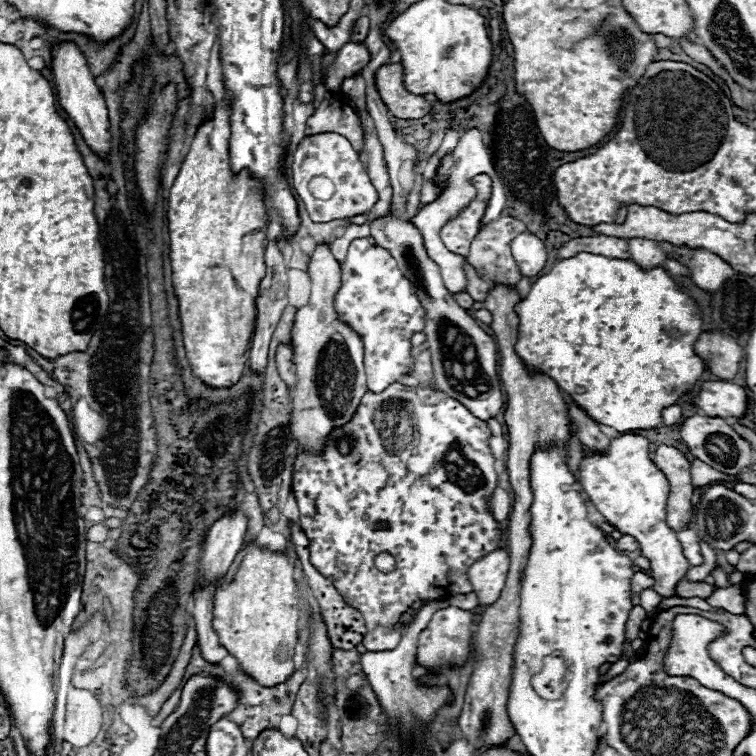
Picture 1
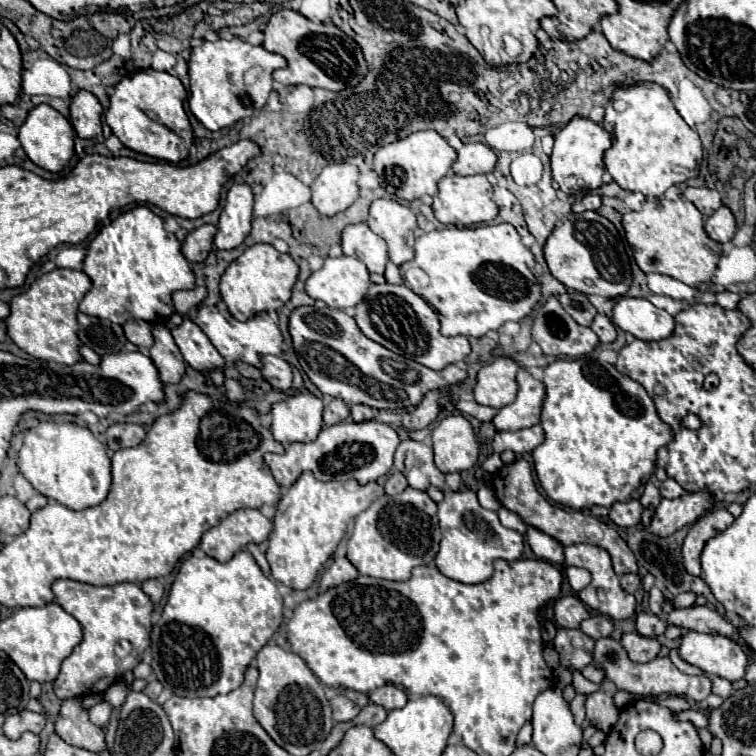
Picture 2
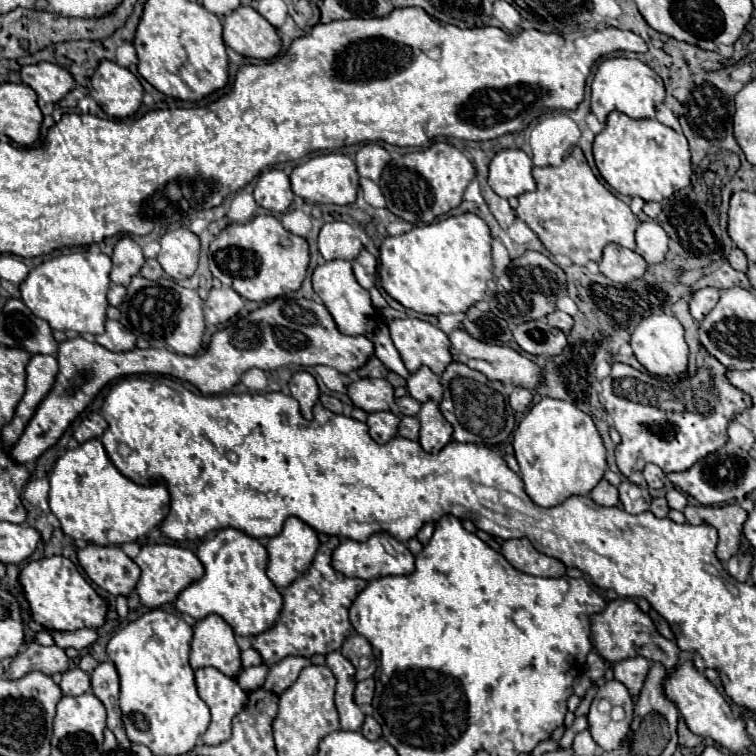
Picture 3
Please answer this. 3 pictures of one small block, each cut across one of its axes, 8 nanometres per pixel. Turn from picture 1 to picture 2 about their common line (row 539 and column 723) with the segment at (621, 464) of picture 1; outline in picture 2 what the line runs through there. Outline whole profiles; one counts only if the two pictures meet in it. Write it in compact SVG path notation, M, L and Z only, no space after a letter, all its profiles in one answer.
M696 630L684 632L680 656L688 664L730 682L740 680L748 666L748 658L738 642L722 634L700 634Z

